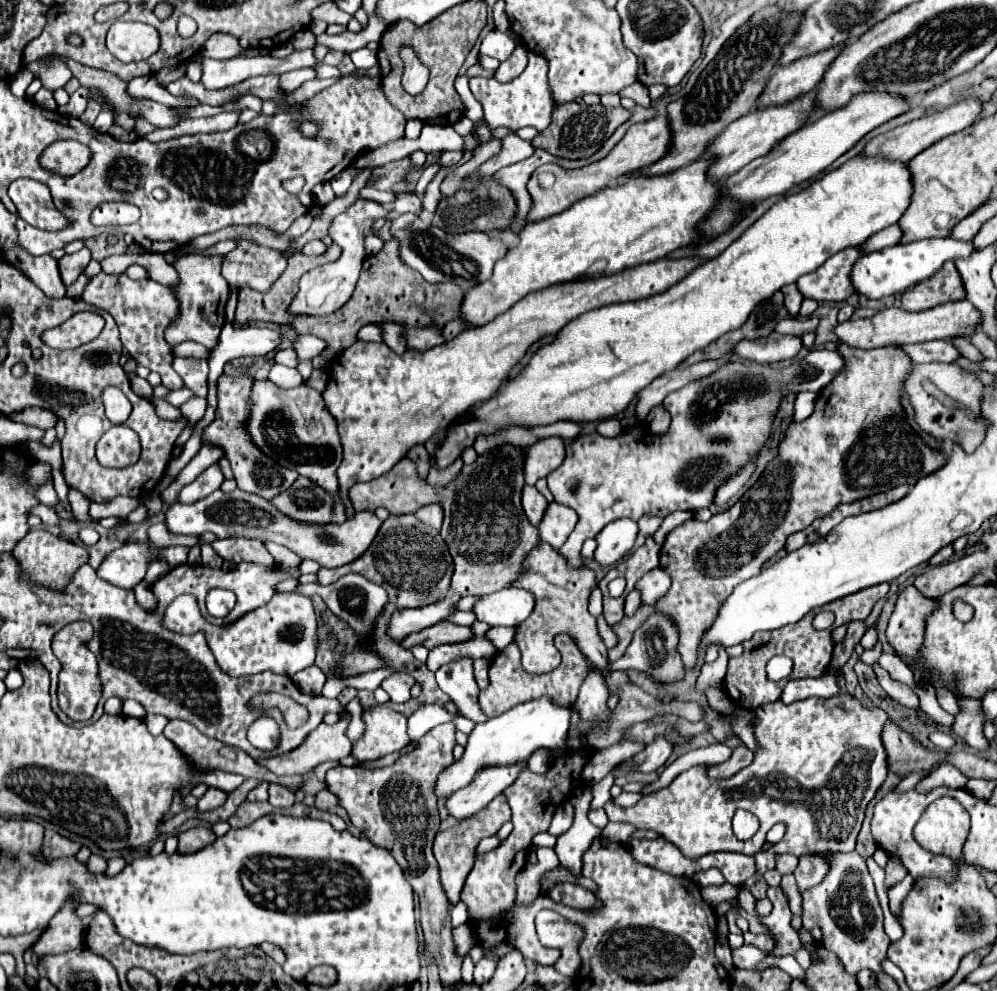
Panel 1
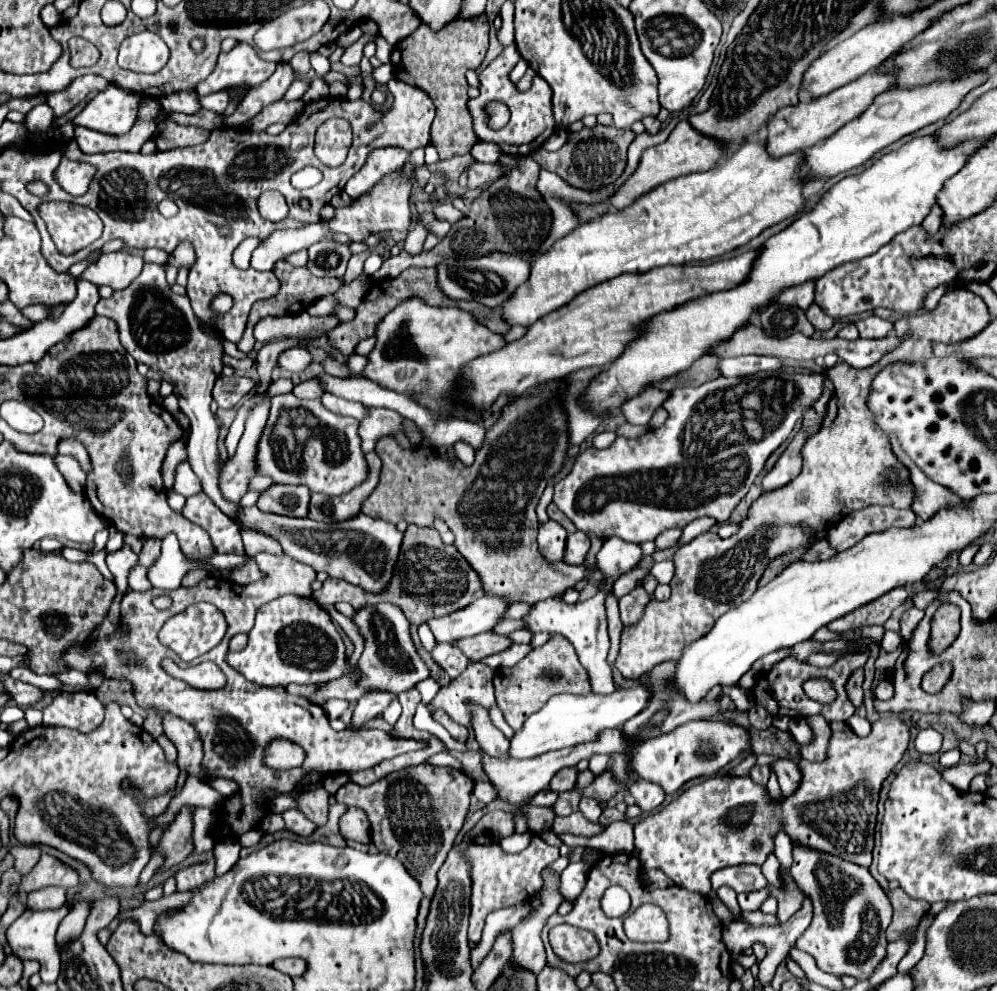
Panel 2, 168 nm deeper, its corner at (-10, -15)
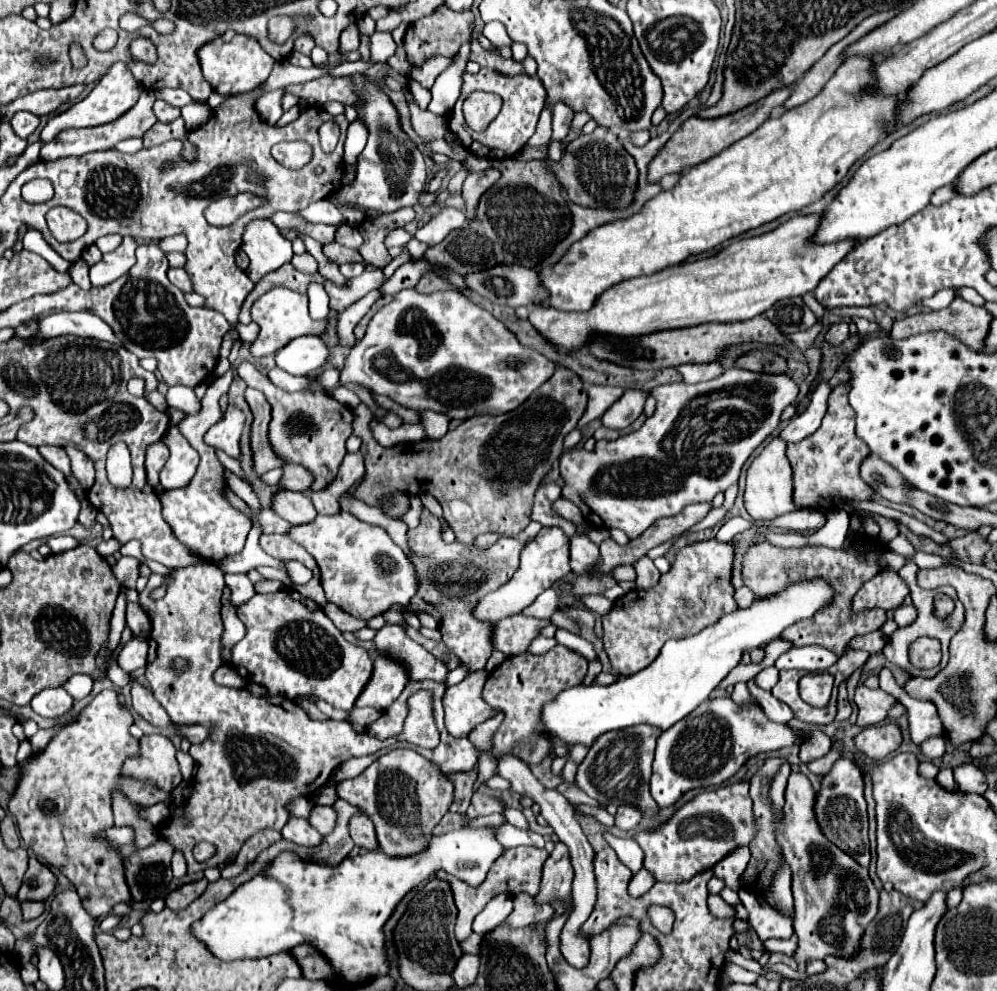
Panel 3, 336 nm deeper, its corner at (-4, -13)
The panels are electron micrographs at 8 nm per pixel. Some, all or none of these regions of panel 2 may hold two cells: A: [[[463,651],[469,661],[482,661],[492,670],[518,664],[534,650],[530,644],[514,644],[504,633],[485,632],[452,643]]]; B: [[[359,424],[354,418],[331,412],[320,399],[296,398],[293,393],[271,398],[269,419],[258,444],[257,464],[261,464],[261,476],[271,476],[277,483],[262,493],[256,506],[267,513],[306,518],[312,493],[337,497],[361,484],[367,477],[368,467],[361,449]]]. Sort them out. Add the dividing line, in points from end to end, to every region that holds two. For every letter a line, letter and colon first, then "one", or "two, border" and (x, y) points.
A: two, border (513, 644), (506, 650), (498, 654), (489, 655), (481, 660)
B: two, border (276, 483), (301, 484), (311, 493)

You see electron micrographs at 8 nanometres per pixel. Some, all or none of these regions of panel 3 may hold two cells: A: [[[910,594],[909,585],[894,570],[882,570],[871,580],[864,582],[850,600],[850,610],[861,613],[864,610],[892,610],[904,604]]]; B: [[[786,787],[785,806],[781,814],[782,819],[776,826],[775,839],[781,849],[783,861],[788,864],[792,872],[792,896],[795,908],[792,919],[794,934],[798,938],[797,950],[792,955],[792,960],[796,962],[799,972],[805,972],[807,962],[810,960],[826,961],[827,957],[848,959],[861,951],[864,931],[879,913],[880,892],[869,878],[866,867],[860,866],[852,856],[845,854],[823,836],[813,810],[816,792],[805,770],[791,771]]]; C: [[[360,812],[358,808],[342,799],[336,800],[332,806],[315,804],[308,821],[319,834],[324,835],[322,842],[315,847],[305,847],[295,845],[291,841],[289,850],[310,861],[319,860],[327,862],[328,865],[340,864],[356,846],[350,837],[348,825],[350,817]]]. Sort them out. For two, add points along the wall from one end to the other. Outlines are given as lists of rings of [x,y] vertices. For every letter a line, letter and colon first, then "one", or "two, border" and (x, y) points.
A: one
B: one
C: two, border (332, 806), (336, 815), (334, 825), (332, 830), (324, 835)

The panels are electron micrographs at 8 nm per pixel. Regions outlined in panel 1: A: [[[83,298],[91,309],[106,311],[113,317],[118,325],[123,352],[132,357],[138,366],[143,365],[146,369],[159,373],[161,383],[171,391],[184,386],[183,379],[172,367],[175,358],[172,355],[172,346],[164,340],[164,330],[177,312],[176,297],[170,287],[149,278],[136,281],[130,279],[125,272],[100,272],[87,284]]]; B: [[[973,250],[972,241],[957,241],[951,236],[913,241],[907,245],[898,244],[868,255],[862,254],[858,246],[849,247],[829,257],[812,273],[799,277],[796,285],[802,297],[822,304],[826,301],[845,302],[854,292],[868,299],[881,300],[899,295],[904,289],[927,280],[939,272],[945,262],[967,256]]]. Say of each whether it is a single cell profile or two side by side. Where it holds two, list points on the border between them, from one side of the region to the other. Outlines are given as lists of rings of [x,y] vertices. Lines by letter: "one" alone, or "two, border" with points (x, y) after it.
A: one
B: two, border (862, 254), (850, 268), (848, 278), (854, 291)

